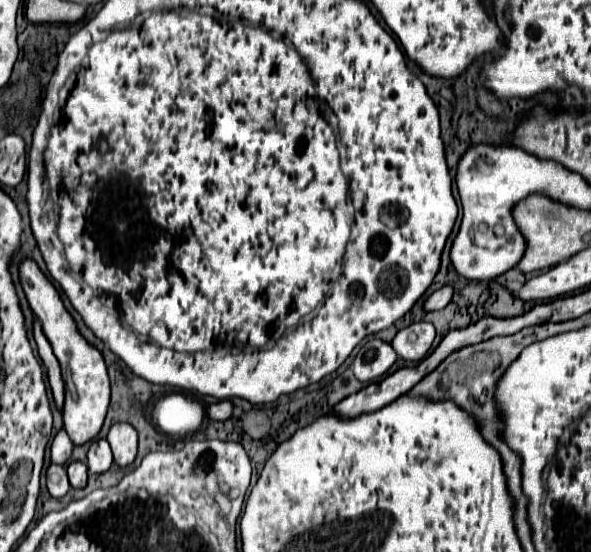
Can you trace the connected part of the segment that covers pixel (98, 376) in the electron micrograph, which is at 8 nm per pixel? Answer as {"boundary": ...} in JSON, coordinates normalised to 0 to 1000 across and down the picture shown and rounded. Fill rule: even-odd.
{"boundary":[[[54,469],[34,473],[34,516],[44,531],[44,542],[51,549],[51,560],[68,578],[74,607],[81,611],[95,650],[102,654],[105,679],[112,690],[112,730],[108,730],[108,777],[118,788],[125,806],[142,806],[152,795],[159,795],[169,784],[169,774],[179,755],[179,741],[186,730],[186,690],[179,676],[179,658],[166,632],[159,632],[129,596],[125,578],[112,563],[98,527],[91,516],[78,505],[78,498],[64,487],[64,480]],[[122,672],[122,694],[125,694],[125,716],[118,716],[118,694],[115,679]]]}

